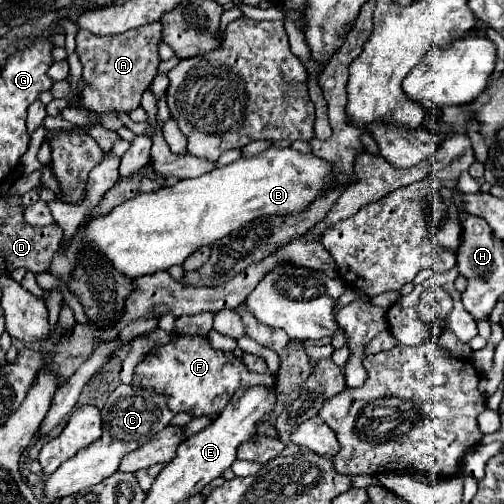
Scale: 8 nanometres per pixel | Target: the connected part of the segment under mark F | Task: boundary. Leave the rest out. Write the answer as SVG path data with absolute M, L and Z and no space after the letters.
M186 334L158 348L154 354L144 356L144 360L134 370L132 386L152 388L158 394L166 396L168 408L174 414L188 412L190 416L206 416L216 420L238 388L252 388L252 386L274 388L276 386L274 382L276 378L270 372L262 374L250 372L242 362L242 358L234 356L234 352L214 350L208 338Z

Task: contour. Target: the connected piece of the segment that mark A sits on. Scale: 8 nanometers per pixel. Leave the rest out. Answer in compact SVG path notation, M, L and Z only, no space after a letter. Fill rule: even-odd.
M152 22L116 36L96 36L86 30L76 34L76 52L82 62L82 78L88 82L86 90L80 94L82 108L98 112L102 126L108 130L122 128L118 112L130 112L140 106L144 90L150 88L156 78L158 64L158 42L162 40L162 24Z

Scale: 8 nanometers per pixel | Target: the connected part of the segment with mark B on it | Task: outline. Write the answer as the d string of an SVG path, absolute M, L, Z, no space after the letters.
M268 148L258 156L238 158L204 176L180 180L152 194L138 194L116 206L108 216L90 220L78 228L70 250L64 256L54 256L48 272L68 278L78 260L78 248L84 244L92 244L98 252L106 254L114 268L128 278L168 270L170 266L182 264L182 260L202 246L242 228L246 222L262 216L304 212L318 196L334 186L338 186L338 176L330 162L314 154L300 154L292 148Z

